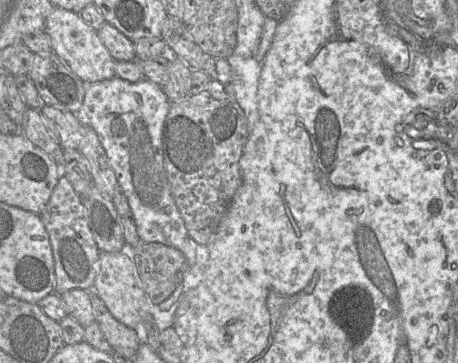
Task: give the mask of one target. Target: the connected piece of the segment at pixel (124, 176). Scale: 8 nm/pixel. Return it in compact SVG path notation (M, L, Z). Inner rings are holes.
M120 77L85 83L82 105L83 123L98 135L120 190L128 199L137 232L143 242L159 242L179 249L188 260L183 291L197 287L206 272L210 251L197 243L187 231L176 206L163 161L163 128L171 103L162 87L143 79L131 83Z

